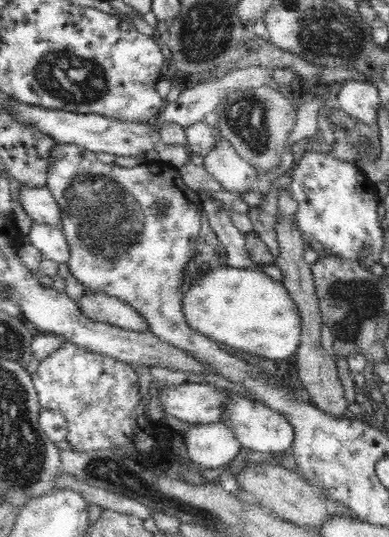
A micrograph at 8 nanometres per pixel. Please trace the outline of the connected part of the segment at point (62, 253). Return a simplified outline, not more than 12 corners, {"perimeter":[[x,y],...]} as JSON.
{"perimeter":[[33,222],[27,238],[44,257],[68,264],[60,226]]}

